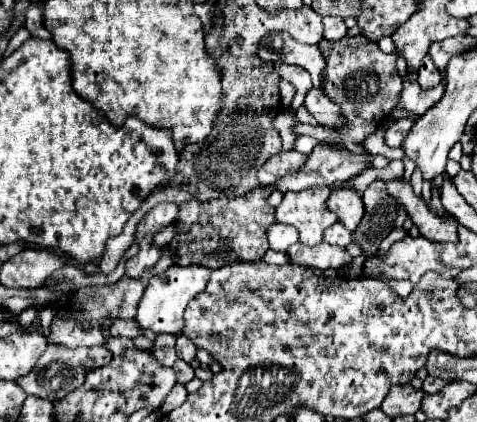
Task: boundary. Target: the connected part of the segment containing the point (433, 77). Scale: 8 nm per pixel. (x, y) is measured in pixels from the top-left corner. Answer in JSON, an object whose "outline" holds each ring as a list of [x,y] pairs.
{"outline":[[[429,55],[423,59],[421,67],[419,67],[419,79],[417,83],[423,83],[427,87],[431,87],[431,83],[441,83],[441,73],[437,71],[433,59],[429,59]]]}

